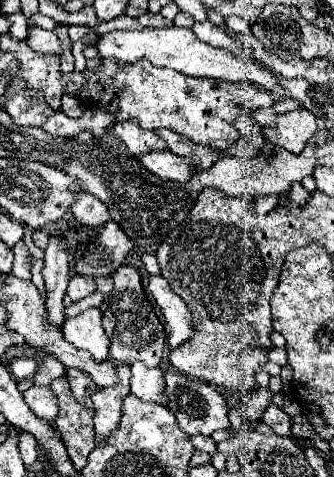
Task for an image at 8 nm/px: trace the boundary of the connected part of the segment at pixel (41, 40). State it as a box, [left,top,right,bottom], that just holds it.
[25,28,63,56]

